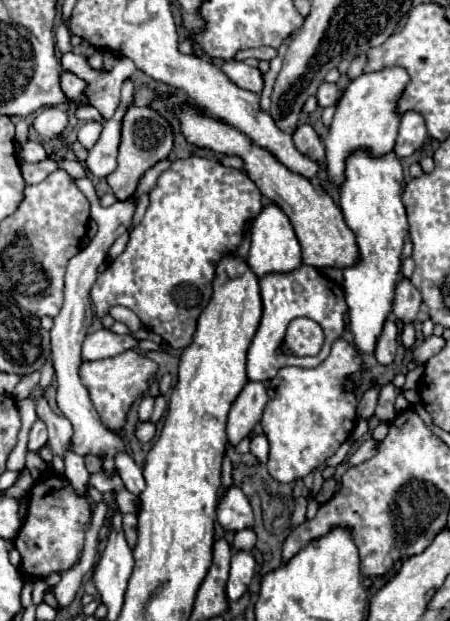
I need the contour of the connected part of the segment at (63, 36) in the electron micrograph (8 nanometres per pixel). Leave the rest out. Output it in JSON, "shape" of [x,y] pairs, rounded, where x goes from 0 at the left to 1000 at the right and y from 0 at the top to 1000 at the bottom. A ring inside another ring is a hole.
{"shape":[[[147,37],[127,45],[122,53],[124,76],[138,87],[160,82],[158,60],[160,55],[149,45]]]}

